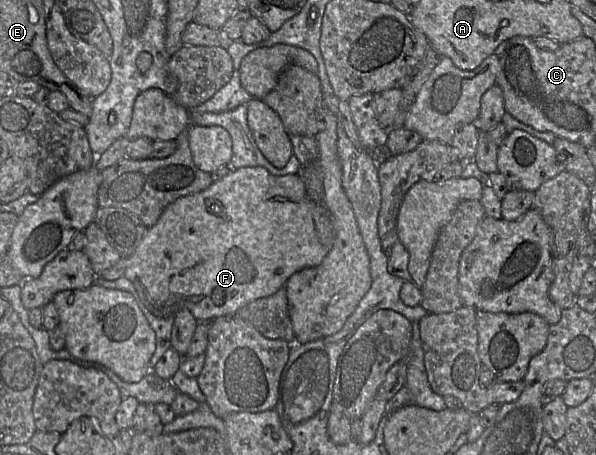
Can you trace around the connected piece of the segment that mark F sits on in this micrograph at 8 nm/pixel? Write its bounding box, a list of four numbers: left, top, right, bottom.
[124,166,335,322]

